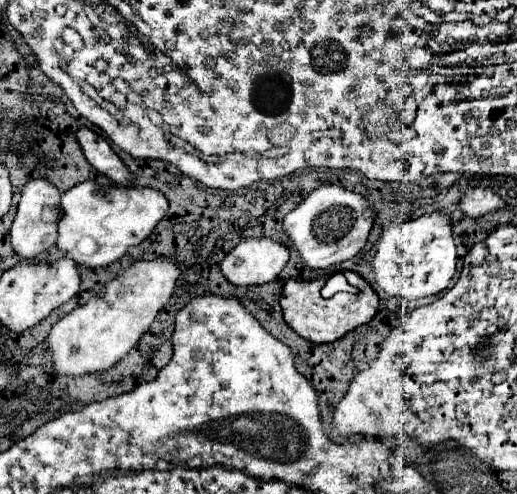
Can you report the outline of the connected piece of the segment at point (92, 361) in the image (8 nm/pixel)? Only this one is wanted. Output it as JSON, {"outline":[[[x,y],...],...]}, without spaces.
{"outline":[[[169,258],[139,260],[121,276],[105,286],[101,296],[91,298],[85,306],[75,308],[61,318],[47,338],[53,352],[53,370],[57,376],[81,378],[97,372],[107,372],[121,362],[139,338],[149,330],[159,310],[169,302],[179,268]]]}

